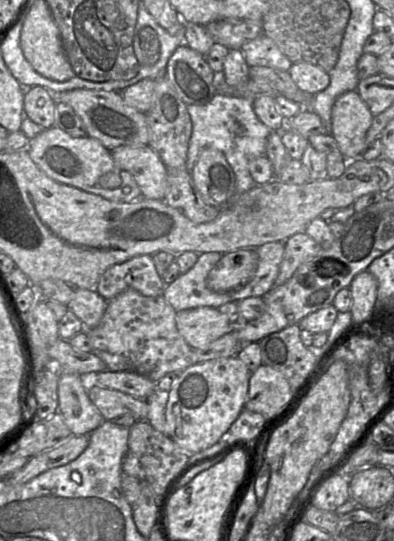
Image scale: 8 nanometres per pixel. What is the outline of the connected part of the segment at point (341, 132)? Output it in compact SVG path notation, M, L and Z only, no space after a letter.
M356 90L340 95L332 107L332 130L339 149L349 162L360 158L374 115Z

